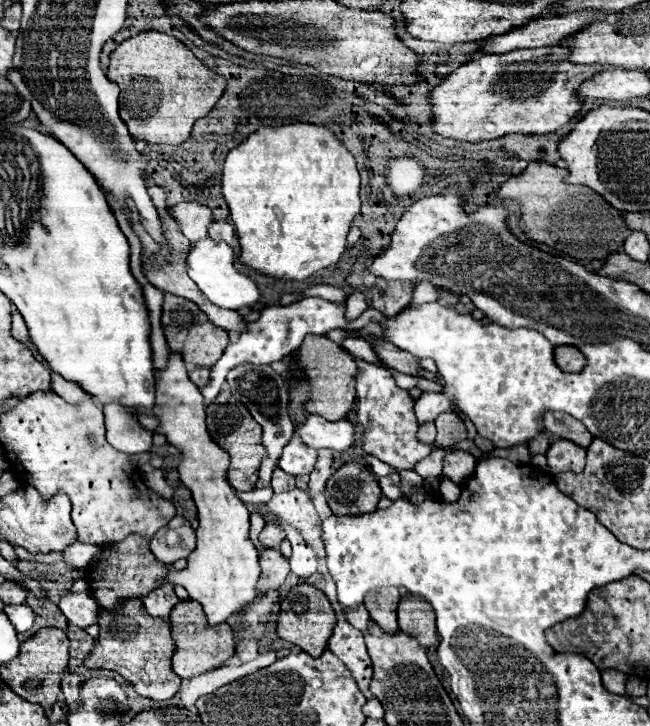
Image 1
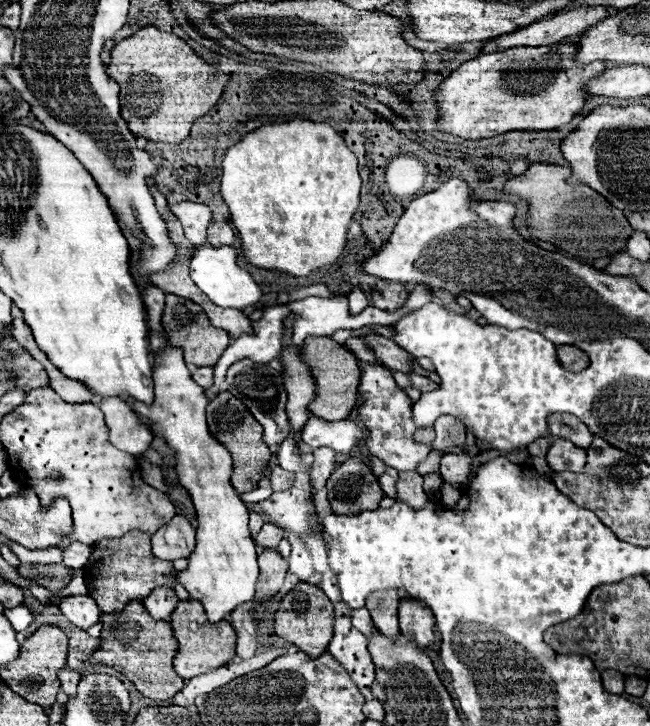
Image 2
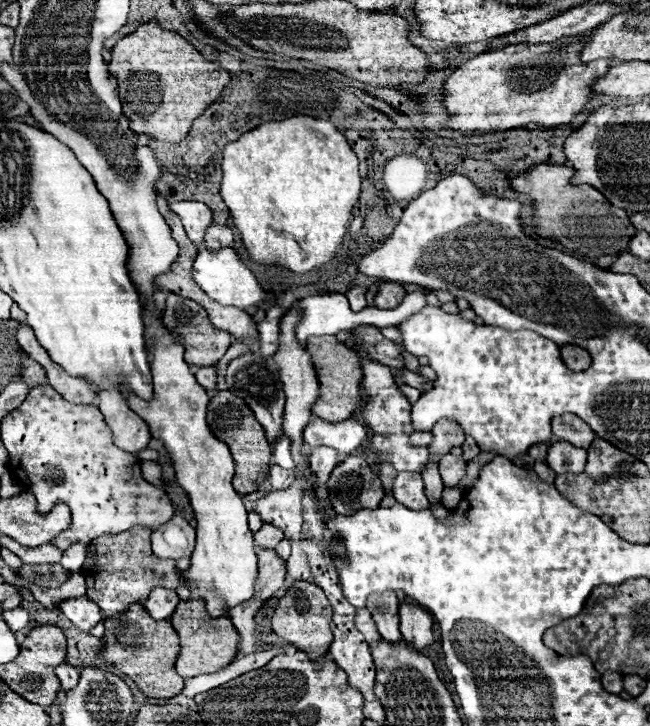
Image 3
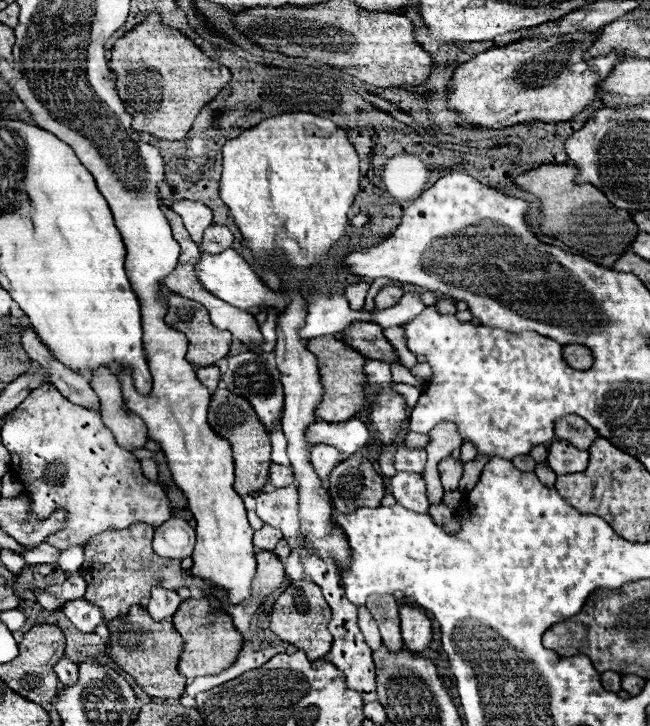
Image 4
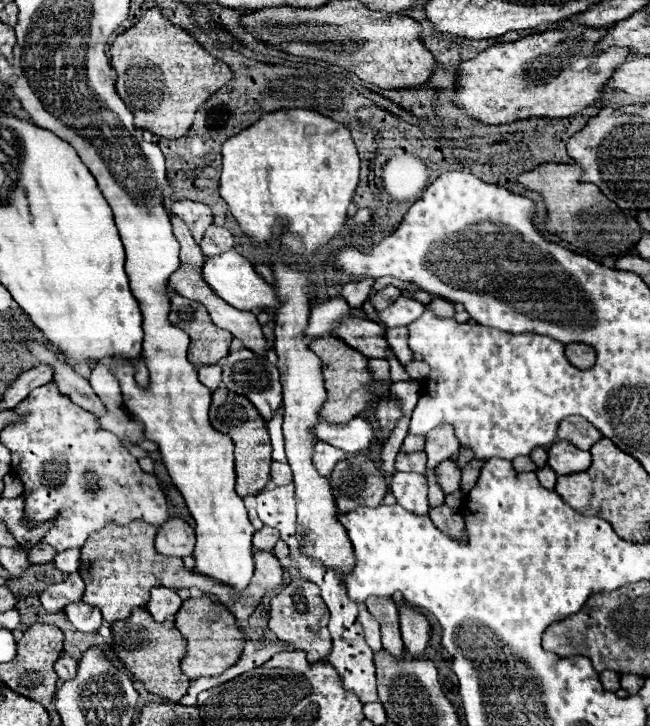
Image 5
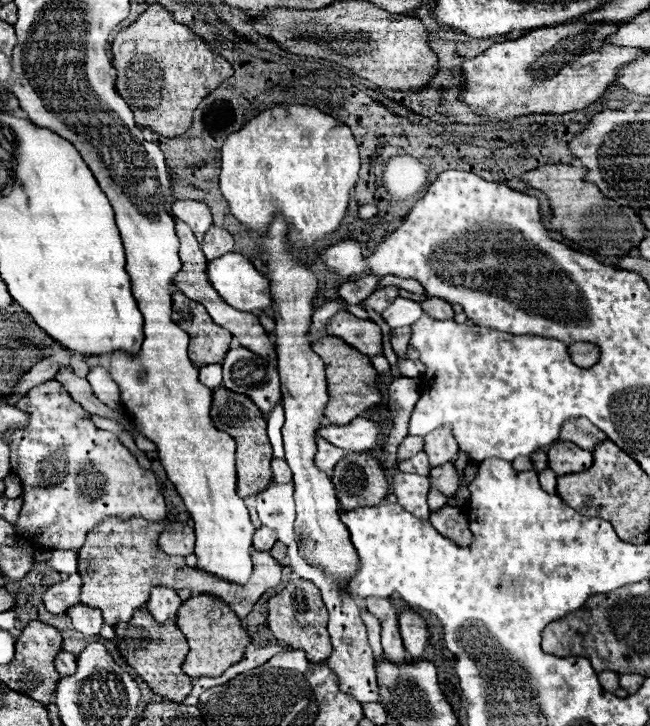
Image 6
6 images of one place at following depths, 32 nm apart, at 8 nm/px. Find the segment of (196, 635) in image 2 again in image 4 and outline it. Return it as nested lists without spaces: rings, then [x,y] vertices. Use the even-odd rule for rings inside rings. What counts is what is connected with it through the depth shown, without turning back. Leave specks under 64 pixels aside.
[[[188,598],[180,604],[178,612],[174,614],[174,626],[182,634],[184,640],[184,652],[178,662],[178,670],[186,678],[196,678],[196,676],[210,676],[218,674],[224,668],[232,666],[242,650],[244,638],[236,630],[232,616],[222,610],[222,612],[212,612],[210,600],[208,598]]]

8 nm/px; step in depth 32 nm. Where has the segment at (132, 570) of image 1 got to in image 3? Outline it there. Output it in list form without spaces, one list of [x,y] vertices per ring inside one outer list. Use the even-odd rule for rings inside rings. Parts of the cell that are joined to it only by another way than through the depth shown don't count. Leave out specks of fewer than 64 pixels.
[[[138,526],[116,536],[112,534],[98,536],[88,544],[88,556],[80,570],[88,584],[86,598],[96,602],[106,618],[126,612],[128,606],[134,602],[144,604],[150,596],[150,590],[156,586],[172,590],[184,586],[184,578],[182,572],[176,568],[176,560],[162,560],[152,554],[150,536],[152,536],[150,528]]]

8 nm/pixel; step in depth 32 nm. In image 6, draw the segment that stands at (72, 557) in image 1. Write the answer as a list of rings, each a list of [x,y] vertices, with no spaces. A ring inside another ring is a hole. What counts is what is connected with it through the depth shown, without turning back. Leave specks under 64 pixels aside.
[[[54,550],[46,564],[60,574],[74,574],[78,570],[78,554],[74,550]]]

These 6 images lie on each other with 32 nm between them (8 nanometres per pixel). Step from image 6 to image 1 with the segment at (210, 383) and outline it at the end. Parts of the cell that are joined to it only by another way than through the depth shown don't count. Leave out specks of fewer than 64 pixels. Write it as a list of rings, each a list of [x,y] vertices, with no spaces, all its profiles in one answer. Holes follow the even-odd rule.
[[[196,366],[192,372],[190,372],[190,380],[198,386],[204,386],[210,382],[210,368],[202,368],[202,366]]]

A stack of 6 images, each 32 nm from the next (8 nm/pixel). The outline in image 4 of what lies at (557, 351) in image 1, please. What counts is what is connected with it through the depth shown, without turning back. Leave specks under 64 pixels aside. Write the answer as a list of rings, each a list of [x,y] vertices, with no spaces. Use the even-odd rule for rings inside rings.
[[[568,344],[568,346],[564,346],[564,358],[576,370],[588,370],[594,364],[592,350],[584,348],[582,344]]]

